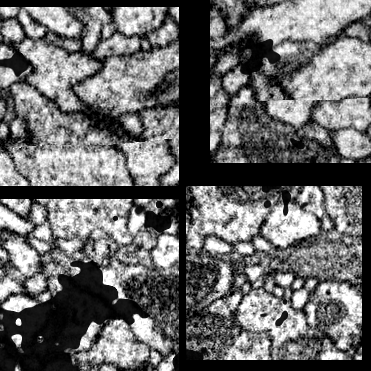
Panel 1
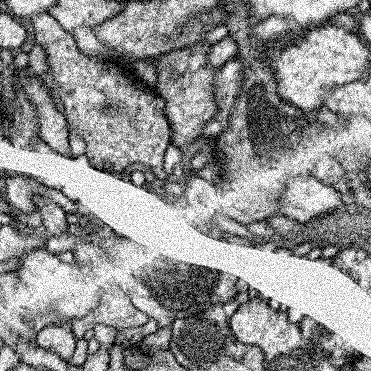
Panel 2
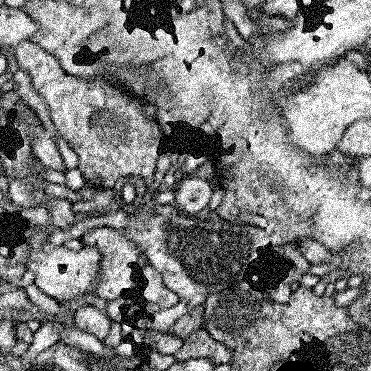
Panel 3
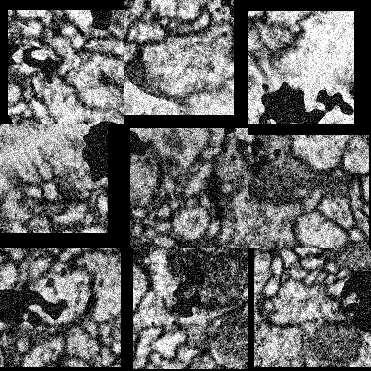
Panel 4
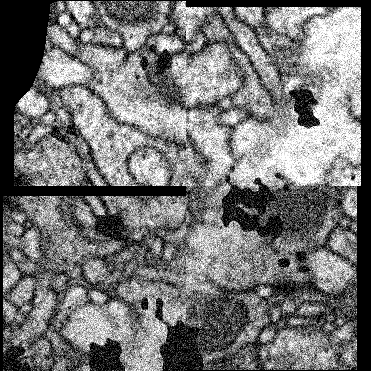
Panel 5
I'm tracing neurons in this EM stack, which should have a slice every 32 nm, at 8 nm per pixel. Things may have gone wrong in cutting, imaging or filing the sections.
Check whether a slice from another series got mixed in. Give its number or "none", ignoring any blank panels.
none

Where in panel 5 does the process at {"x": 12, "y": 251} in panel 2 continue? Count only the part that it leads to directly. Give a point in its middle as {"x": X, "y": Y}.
{"x": 22, "y": 293}

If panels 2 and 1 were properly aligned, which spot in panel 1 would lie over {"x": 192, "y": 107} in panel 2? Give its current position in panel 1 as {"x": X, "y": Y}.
{"x": 154, "y": 159}

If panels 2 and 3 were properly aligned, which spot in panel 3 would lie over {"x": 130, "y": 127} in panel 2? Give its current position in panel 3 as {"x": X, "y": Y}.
{"x": 120, "y": 137}

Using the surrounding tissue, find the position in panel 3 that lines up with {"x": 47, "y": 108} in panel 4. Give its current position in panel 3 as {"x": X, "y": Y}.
{"x": 32, "y": 79}

